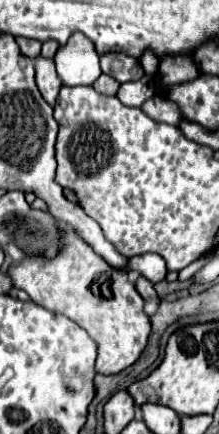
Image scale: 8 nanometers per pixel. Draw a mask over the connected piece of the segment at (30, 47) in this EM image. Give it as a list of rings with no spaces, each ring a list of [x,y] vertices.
[[[23,39],[23,43],[19,43],[19,47],[21,47],[21,51],[27,55],[27,57],[31,57],[31,59],[35,59],[39,53],[41,53],[41,43],[39,41],[31,41],[31,39]]]

